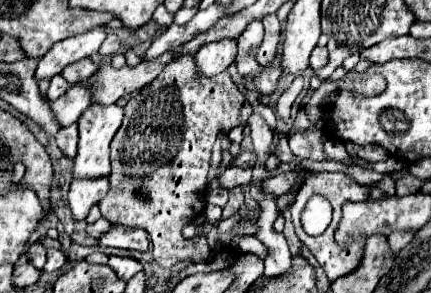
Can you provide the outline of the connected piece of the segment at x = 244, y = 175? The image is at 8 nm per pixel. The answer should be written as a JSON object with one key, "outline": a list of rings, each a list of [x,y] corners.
{"outline":[[[240,166],[225,170],[217,179],[220,186],[231,189],[238,185],[247,185],[252,177],[252,168],[244,169]]]}

